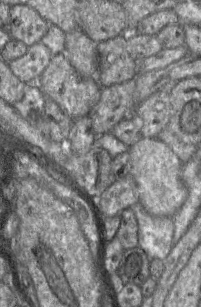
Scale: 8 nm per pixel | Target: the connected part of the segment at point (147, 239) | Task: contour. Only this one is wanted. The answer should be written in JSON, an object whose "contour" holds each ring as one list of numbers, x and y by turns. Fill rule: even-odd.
{"contour":[[140,202,131,206,138,223,138,246,149,260,165,260,173,247,174,220,149,214]]}

